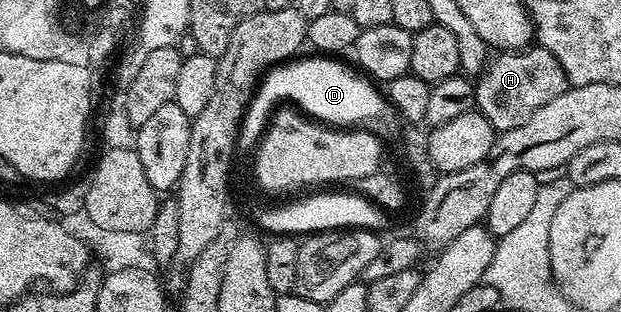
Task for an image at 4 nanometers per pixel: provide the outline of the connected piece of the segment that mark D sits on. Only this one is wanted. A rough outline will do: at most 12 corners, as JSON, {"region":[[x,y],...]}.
{"region":[[335,61],[268,71],[243,115],[259,144],[280,100],[331,126],[382,118],[369,78]]}

